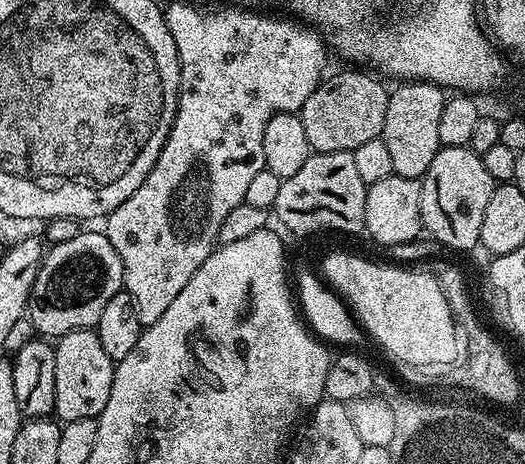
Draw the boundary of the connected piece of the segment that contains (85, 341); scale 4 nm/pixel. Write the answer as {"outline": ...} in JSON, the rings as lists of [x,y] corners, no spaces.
{"outline":[[[81,328],[57,337],[54,357],[56,358],[54,412],[57,419],[65,422],[76,418],[98,417],[104,406],[108,406],[116,364],[108,358],[108,354],[104,354],[104,346],[100,346],[97,331]]]}

